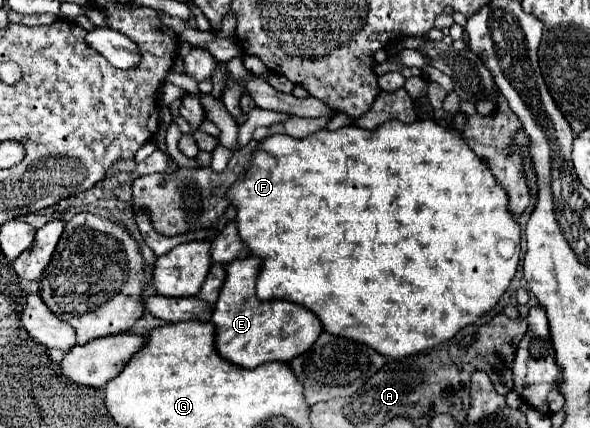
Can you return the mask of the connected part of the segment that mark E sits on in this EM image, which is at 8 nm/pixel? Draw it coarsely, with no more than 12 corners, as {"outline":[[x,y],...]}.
{"outline":[[257,255],[229,263],[211,317],[219,355],[249,369],[303,355],[303,305],[257,299]]}

